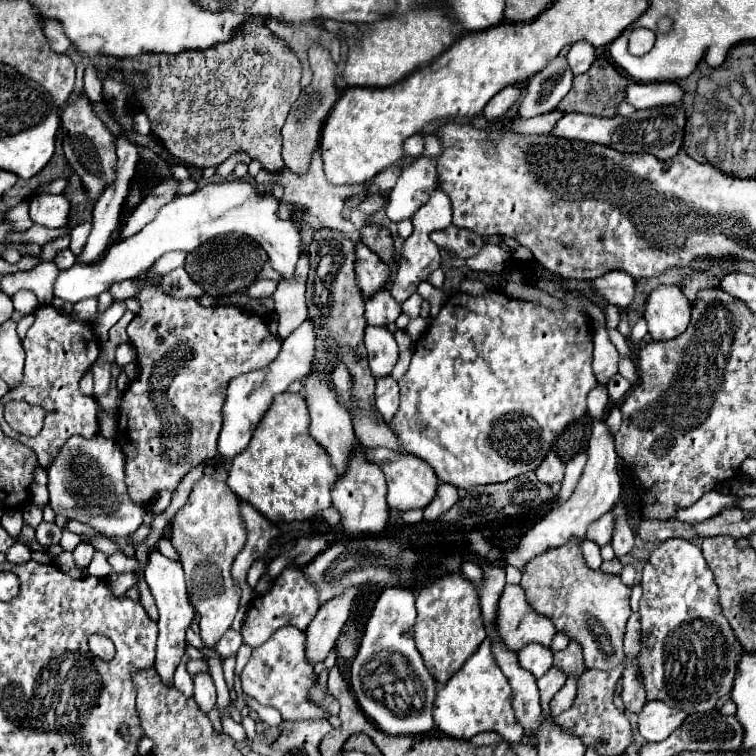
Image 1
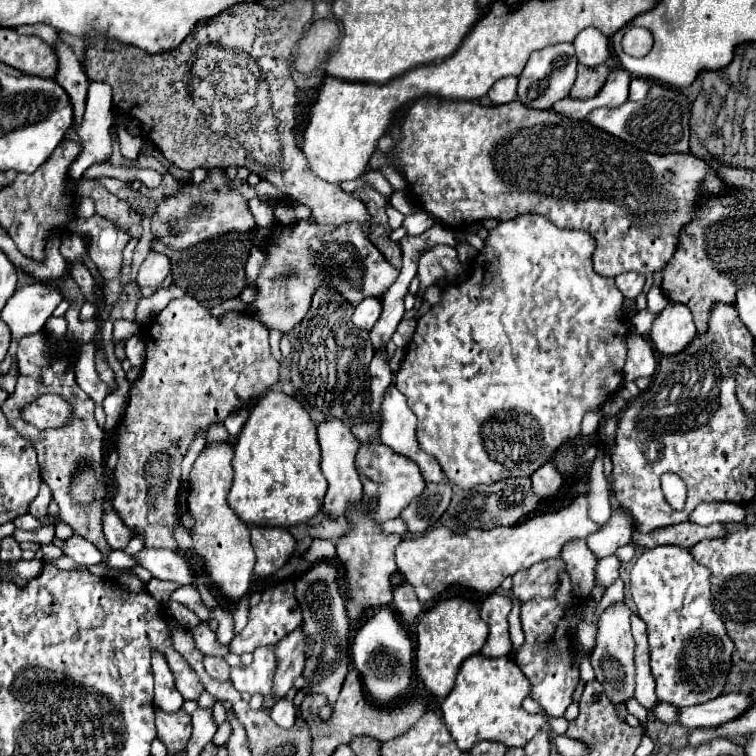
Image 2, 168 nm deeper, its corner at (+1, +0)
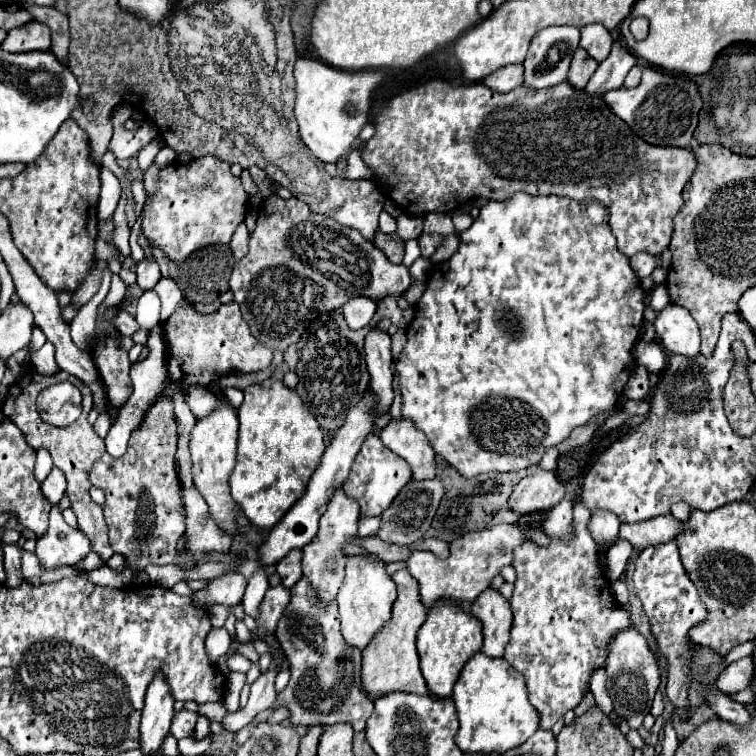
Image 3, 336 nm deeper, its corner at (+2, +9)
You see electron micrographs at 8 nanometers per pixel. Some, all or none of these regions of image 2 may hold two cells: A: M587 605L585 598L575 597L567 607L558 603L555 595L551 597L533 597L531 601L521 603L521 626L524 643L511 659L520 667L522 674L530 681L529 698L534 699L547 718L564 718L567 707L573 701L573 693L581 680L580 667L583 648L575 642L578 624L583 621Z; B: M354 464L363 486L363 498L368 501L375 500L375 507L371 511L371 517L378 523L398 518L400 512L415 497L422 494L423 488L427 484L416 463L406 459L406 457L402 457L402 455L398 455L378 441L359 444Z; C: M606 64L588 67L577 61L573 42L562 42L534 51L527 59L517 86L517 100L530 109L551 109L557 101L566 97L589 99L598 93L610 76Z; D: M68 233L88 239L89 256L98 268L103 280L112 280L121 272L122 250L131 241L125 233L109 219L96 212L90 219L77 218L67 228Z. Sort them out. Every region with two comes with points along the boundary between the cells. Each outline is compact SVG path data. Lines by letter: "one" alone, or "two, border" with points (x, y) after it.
A: one
B: one
C: two, border (579, 64), (576, 67), (576, 75), (569, 90), (569, 95)
D: one

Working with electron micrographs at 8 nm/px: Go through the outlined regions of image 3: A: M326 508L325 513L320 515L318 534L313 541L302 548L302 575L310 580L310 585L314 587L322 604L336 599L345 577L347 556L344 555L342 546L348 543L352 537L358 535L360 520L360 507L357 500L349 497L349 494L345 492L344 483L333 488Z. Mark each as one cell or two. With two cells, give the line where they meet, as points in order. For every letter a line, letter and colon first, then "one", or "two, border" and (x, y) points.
A: one

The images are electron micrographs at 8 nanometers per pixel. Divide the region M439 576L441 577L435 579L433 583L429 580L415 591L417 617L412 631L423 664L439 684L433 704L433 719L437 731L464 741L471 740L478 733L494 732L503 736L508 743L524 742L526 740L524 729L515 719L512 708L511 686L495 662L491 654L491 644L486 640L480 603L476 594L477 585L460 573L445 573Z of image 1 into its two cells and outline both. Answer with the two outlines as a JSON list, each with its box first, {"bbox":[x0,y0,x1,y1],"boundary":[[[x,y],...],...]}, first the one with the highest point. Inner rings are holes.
[{"bbox":[412,573,486,685],"boundary":[[[460,573],[439,576],[433,583],[429,580],[415,591],[417,617],[412,634],[423,664],[435,681],[442,685],[451,680],[486,640],[486,632],[476,594],[477,585]]]},{"bbox":[433,640,526,743],"boundary":[[[488,640],[479,645],[451,680],[439,685],[433,704],[433,719],[437,731],[454,739],[467,741],[478,733],[494,732],[503,736],[508,743],[526,740],[524,729],[513,712],[511,686],[495,662]]]}]

